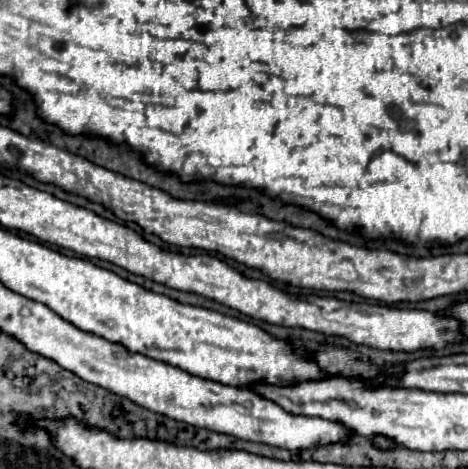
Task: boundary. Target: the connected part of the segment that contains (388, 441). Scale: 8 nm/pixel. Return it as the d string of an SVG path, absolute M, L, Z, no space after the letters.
M374 434L374 436L370 438L370 442L372 442L374 448L378 448L378 450L392 450L392 448L398 448L396 440L392 440L392 438L388 438L388 436L380 436L380 434Z

